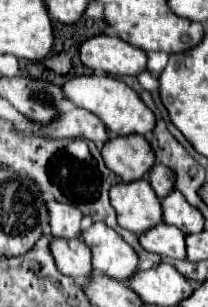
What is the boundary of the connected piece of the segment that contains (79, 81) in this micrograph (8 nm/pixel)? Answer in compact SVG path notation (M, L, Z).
M74 75L62 85L62 91L74 105L92 111L112 135L148 135L150 129L154 129L154 113L142 103L138 93L110 75Z

